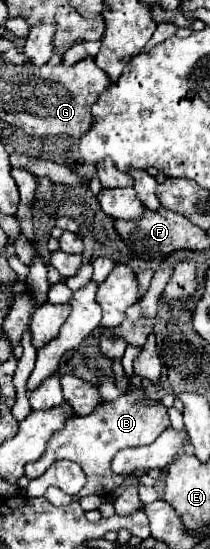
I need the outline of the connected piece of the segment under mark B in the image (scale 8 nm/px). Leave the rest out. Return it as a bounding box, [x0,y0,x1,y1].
[26,389,170,507]

